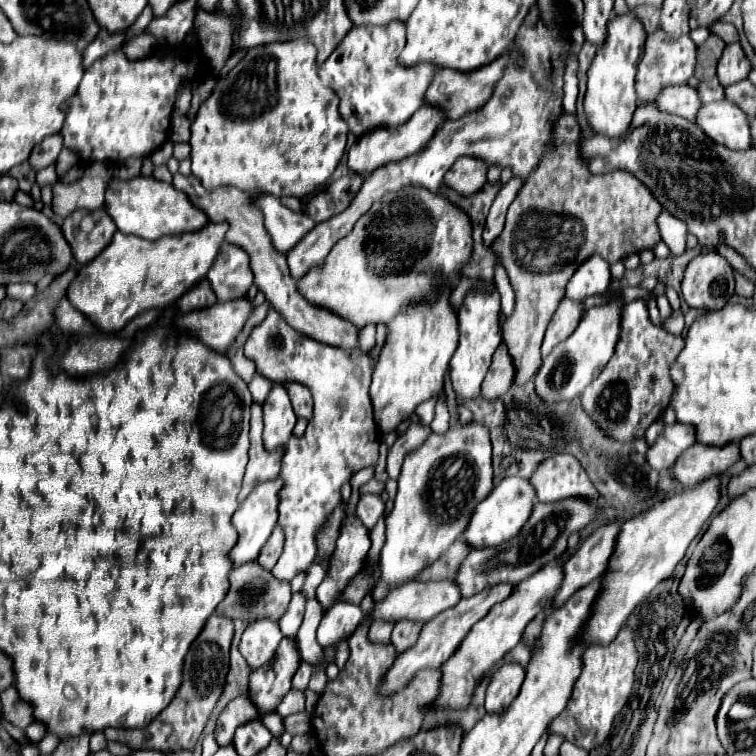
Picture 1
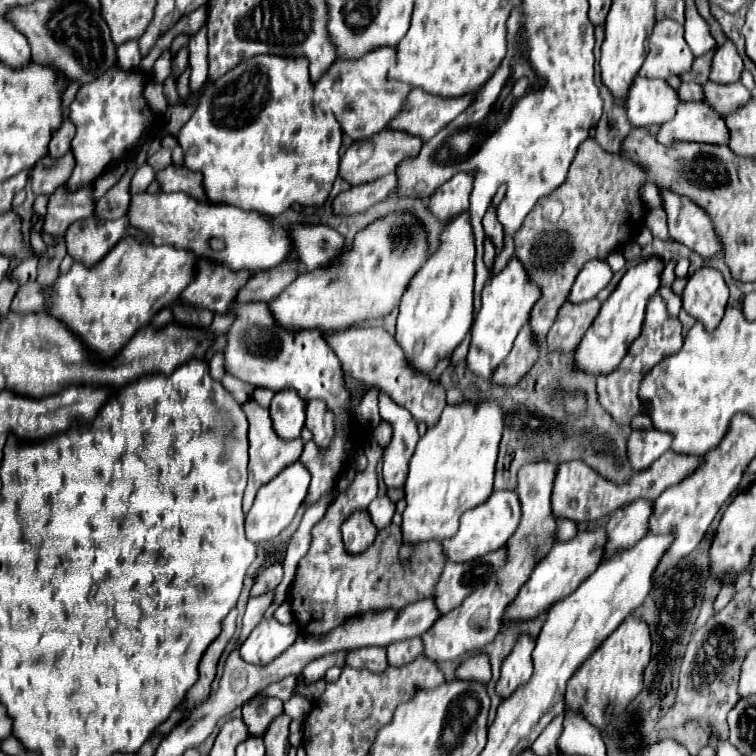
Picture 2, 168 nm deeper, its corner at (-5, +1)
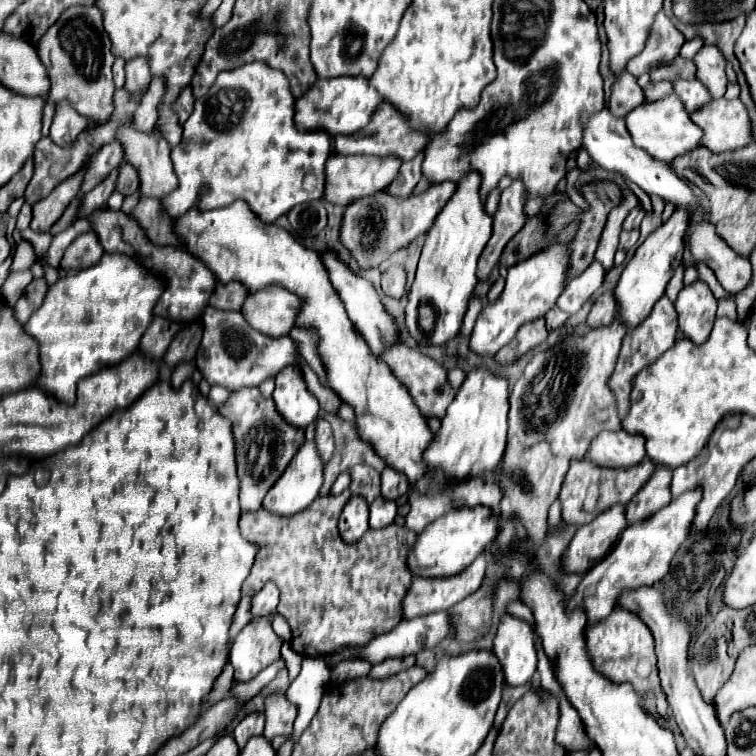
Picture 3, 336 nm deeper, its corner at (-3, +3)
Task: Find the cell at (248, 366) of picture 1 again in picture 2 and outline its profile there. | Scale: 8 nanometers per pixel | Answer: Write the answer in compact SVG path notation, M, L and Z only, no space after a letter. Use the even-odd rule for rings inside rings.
M223 376L221 384L223 384L225 390L229 390L229 392L233 394L233 398L235 398L239 404L243 404L245 400L251 398L251 392L253 392L253 386L251 386L251 384L245 384L245 382L241 382L241 380L237 380L237 378L231 378L231 376Z

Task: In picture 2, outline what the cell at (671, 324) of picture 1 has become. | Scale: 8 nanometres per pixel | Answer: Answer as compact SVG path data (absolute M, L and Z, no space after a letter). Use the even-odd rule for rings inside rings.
M661 286L661 288L659 288L659 294L663 296L663 300L665 300L665 304L667 304L669 316L677 318L677 316L679 316L679 310L681 310L681 296L677 296L669 286Z

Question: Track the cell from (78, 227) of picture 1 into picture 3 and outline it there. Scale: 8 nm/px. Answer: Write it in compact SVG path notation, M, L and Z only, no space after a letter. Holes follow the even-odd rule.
M89 230L85 234L79 234L71 246L65 250L61 258L61 268L65 270L81 270L87 266L93 266L103 256L103 246L99 242L99 236L95 230Z

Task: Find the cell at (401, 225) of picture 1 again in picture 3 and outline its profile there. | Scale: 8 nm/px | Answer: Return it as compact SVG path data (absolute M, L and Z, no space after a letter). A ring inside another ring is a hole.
M269 286L259 292L251 292L241 312L255 330L273 338L287 336L295 328L299 298L281 286Z

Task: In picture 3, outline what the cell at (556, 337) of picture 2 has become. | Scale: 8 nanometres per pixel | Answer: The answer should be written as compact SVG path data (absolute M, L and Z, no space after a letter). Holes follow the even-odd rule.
M601 294L589 314L587 314L587 326L589 328L595 328L595 326L607 326L613 322L613 316L615 316L615 310L617 310L617 302L613 298L613 294Z

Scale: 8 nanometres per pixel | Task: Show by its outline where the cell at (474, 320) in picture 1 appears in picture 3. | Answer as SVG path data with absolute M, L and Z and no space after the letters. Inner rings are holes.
M557 244L557 246L551 246L551 250L533 254L527 260L521 260L515 266L509 266L503 292L495 302L487 304L477 316L477 322L469 340L469 348L479 356L495 356L499 348L503 348L507 342L511 342L511 338L515 338L519 326L539 316L545 316L545 312L551 306L555 306L555 300L563 292L567 258L569 258L569 250Z

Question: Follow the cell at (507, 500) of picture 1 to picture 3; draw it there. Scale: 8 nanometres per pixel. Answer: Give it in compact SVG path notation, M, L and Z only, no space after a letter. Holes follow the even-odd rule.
M475 506L475 510L455 510L435 520L431 526L425 528L423 534L419 534L409 554L409 568L415 576L425 578L459 574L487 548L487 542L491 542L491 538L497 538L497 534L499 522L491 518L491 510L487 510L487 506Z

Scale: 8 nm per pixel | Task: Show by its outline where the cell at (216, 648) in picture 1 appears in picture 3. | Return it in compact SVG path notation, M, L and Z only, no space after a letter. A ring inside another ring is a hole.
M247 596L247 598L241 598L241 602L239 602L239 606L237 606L237 612L235 612L235 616L233 616L233 624L231 624L231 630L229 630L229 634L239 634L239 630L247 624L247 622L251 622L251 598Z

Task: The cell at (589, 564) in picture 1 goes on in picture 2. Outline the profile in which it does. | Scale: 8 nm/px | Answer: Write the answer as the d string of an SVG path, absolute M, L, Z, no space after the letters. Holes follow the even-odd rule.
M635 500L627 504L625 508L619 508L609 516L607 522L607 548L605 556L609 552L615 552L617 548L629 548L637 544L647 532L649 532L649 518L653 512L653 502L649 500Z

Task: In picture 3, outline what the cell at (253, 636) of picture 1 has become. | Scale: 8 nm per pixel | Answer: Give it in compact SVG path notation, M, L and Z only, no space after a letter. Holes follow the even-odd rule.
M253 618L235 638L231 648L231 664L235 678L247 682L255 678L263 668L273 664L281 656L283 638L277 638L269 618Z

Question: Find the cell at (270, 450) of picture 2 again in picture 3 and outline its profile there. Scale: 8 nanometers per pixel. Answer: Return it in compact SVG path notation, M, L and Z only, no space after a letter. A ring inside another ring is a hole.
M241 388L233 392L231 398L219 408L219 412L231 418L233 422L233 434L235 434L235 444L237 444L237 474L241 480L241 494L239 494L241 510L243 512L259 510L267 490L283 474L283 470L295 456L295 450L301 446L303 440L299 436L303 430L287 424L275 410L273 400L263 398L257 388ZM257 436L261 436L261 440L255 440ZM263 438L267 438L267 442ZM263 446L267 448L263 450Z

